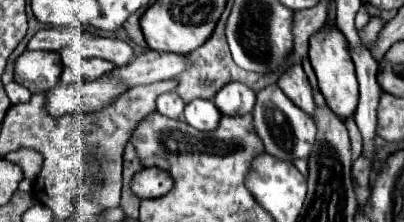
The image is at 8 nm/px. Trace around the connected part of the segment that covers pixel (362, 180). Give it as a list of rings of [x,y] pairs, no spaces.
[[[360,156],[360,158],[352,164],[352,174],[354,174],[354,178],[358,180],[360,186],[368,186],[368,184],[370,184],[370,174],[372,174],[372,170],[374,170],[374,164],[372,164],[372,160],[366,158],[366,156]]]

